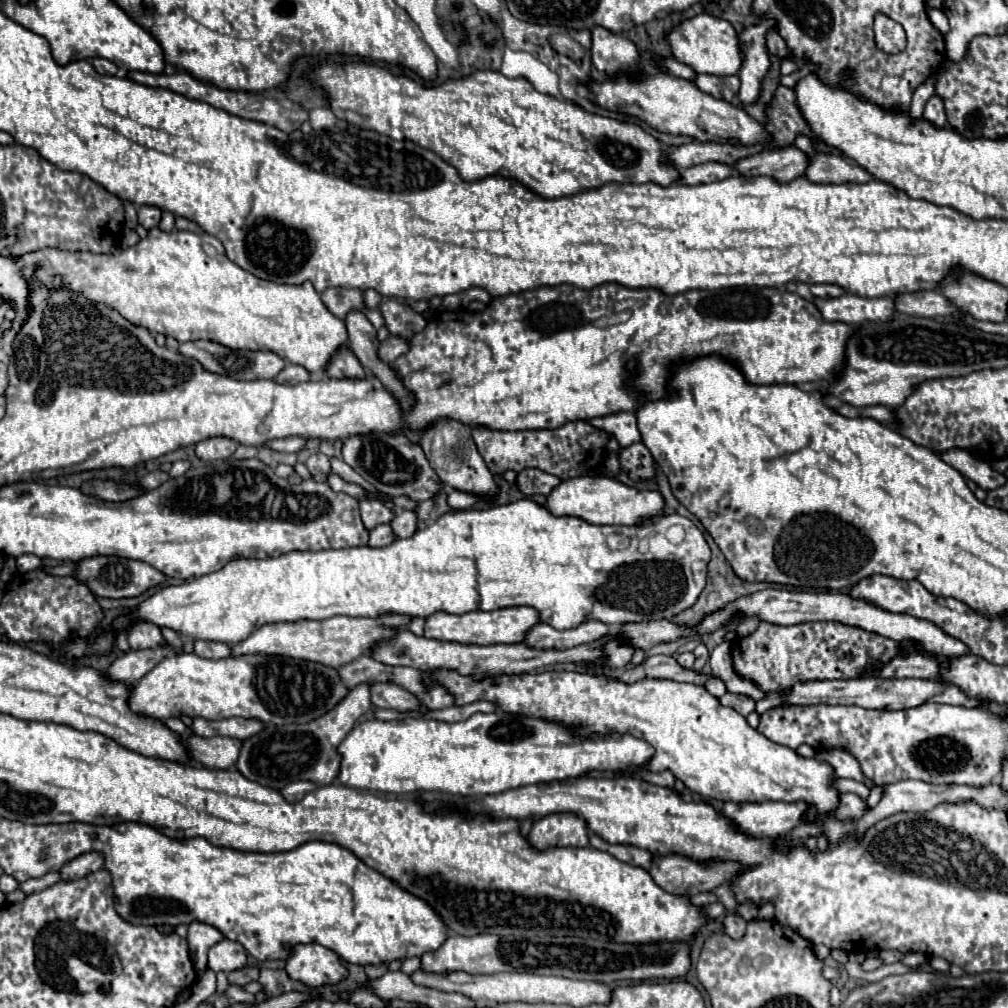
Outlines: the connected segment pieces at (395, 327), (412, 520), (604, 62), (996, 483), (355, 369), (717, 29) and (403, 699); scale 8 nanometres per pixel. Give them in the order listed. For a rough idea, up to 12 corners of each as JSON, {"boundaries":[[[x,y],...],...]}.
{"boundaries":[[[399,300],[381,302],[385,326],[409,340],[427,324]],[[399,510],[391,520],[397,538],[409,538],[417,530],[417,516]],[[591,30],[593,66],[637,74],[639,50],[625,34]],[[963,448],[941,452],[941,460],[983,490],[1007,482],[989,464],[975,460]],[[343,348],[329,362],[327,376],[365,378],[357,356]],[[709,14],[669,34],[673,58],[697,74],[741,68],[735,28]],[[369,682],[375,708],[423,710],[395,684]]]}

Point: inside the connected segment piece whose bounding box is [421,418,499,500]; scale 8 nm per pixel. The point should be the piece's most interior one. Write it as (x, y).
(448, 445)

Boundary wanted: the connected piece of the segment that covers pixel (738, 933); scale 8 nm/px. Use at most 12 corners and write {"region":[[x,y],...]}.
{"region":[[737,914],[723,918],[725,932],[731,938],[741,938],[745,934],[743,918]]}

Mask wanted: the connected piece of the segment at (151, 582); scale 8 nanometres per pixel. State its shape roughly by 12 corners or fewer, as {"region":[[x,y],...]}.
{"region":[[93,556],[77,580],[101,598],[133,598],[165,582],[147,562]]}

